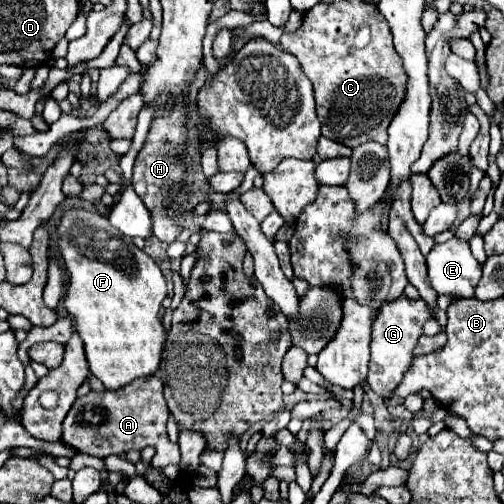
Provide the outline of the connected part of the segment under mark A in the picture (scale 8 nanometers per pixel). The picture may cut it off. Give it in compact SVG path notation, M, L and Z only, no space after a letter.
M151 376L143 382L131 382L131 386L123 386L123 390L115 392L89 392L75 400L69 414L63 420L61 438L67 446L77 452L105 458L111 454L123 456L129 450L143 450L153 446L157 452L151 460L153 468L163 468L167 464L179 464L179 446L173 444L167 436L167 418L169 408L163 398L163 384L159 378Z

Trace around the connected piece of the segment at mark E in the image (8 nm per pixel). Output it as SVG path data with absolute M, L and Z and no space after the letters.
M457 238L431 248L427 254L427 272L437 294L453 294L457 298L473 298L481 278L481 266L473 258L469 244Z

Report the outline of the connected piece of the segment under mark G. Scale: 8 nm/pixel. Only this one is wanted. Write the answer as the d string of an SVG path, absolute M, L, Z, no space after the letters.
M401 294L391 302L383 302L383 310L379 310L379 314L375 316L371 332L371 360L369 360L367 384L383 400L391 398L395 386L399 386L405 372L409 370L417 338L423 334L421 328L429 318L431 318L431 308L427 306L427 302L421 298L411 300L405 294Z

